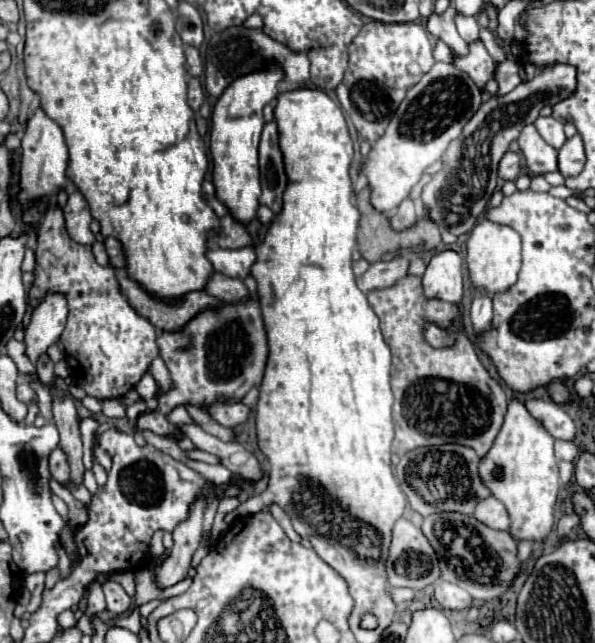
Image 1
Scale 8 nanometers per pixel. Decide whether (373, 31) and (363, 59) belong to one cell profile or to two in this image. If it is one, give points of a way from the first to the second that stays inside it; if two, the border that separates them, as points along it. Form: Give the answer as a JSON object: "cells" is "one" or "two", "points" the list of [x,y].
{"cells":"one","points":[[366,57]]}

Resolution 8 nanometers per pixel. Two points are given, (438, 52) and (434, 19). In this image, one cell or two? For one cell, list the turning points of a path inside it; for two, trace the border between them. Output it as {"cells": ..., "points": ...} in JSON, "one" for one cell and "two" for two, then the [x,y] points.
{"cells":"two","points":[[433,40],[441,39],[443,40],[443,42],[446,42],[454,50],[454,53],[458,55],[458,57]]}

